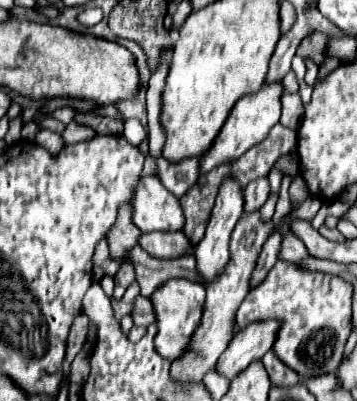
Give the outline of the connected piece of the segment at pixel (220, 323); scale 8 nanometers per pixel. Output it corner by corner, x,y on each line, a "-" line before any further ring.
259,212
253,214
243,214
231,234
231,260
227,262
223,274
213,282
207,284
207,300
205,300
205,310
203,310
203,318
195,330
195,334
191,336
191,350
187,350
187,354
183,354
183,358
175,358
171,362
171,378
179,384
195,384
201,382
203,376
215,368
217,358
221,356
221,352
227,348
229,340
235,334
235,314
239,304
243,302
243,298
249,292
249,278
255,270
255,262
257,256
261,252
261,246
265,244
267,236
275,230
277,226
273,222
261,222

